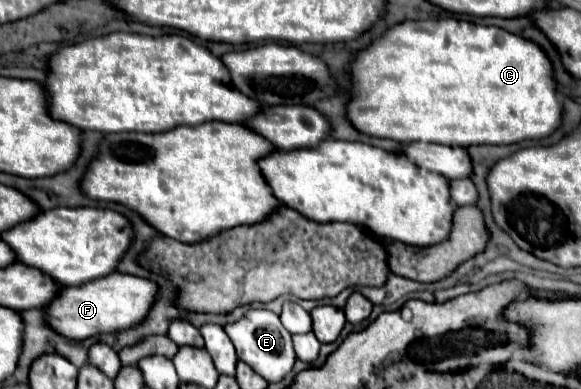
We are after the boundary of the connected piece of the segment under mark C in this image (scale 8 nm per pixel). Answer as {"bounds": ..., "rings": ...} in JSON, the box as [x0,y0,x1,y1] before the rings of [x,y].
{"bounds":[348,18,564,146],"rings":[[[442,18],[442,20],[408,20],[402,22],[394,28],[390,28],[384,36],[380,36],[372,46],[368,46],[364,52],[356,56],[356,60],[350,66],[354,84],[356,84],[356,94],[352,102],[348,104],[348,118],[352,124],[370,134],[370,136],[380,136],[380,138],[392,138],[396,142],[436,142],[436,144],[462,144],[462,146],[472,146],[472,144],[516,144],[522,140],[542,140],[548,138],[552,132],[556,132],[562,126],[564,120],[564,104],[558,98],[558,82],[554,78],[554,66],[552,60],[546,56],[546,52],[532,40],[526,40],[518,34],[506,32],[496,26],[480,26],[472,24],[466,20],[456,20],[456,18]]]}

